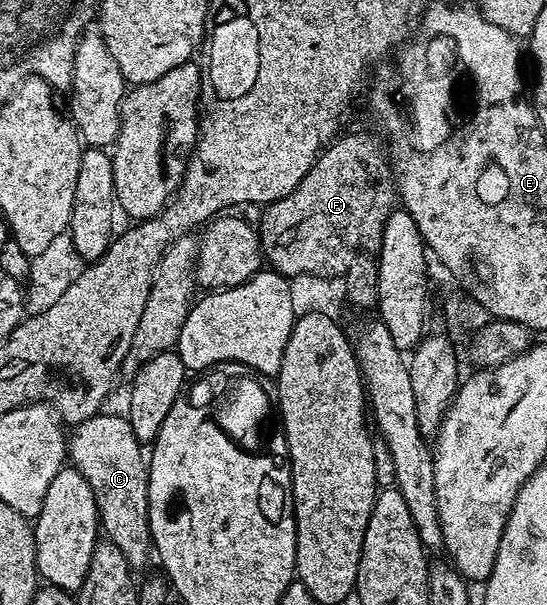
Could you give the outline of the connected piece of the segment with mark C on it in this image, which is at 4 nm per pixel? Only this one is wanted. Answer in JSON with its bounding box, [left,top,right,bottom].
[67,412,154,572]

